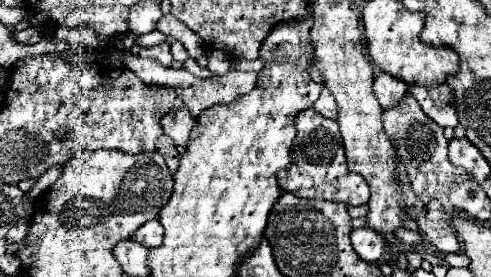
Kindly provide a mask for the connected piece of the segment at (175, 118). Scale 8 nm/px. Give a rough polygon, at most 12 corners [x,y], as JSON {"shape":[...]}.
{"shape":[[182,105],[162,117],[162,129],[180,147],[196,119]]}

